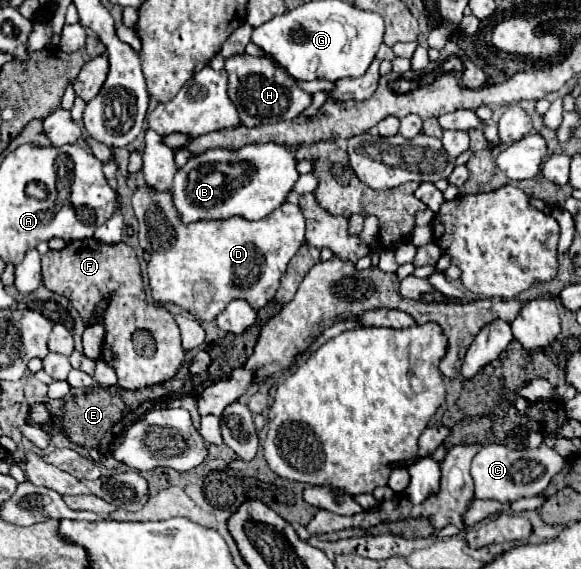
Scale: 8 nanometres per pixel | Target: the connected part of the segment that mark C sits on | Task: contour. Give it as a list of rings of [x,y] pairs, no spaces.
[[[487,444],[471,462],[471,476],[475,482],[475,498],[491,498],[497,502],[513,502],[527,496],[541,494],[551,478],[563,468],[565,458],[553,448],[515,448],[511,444]]]

